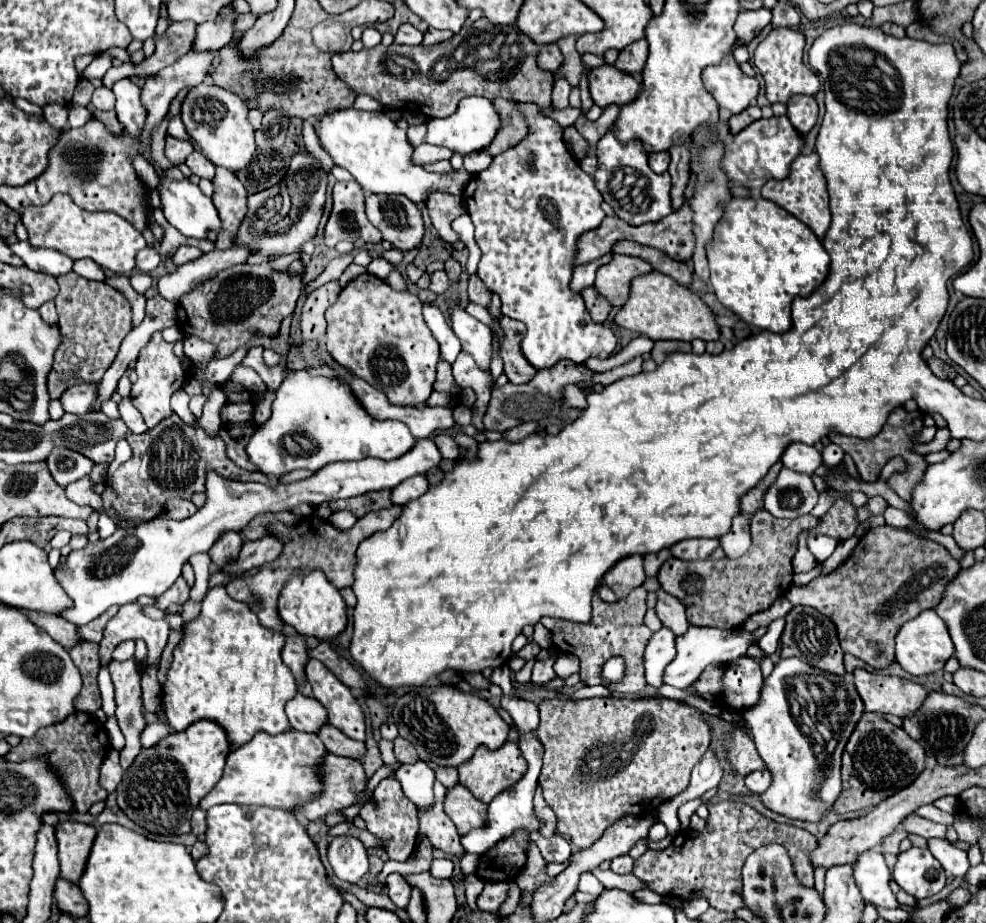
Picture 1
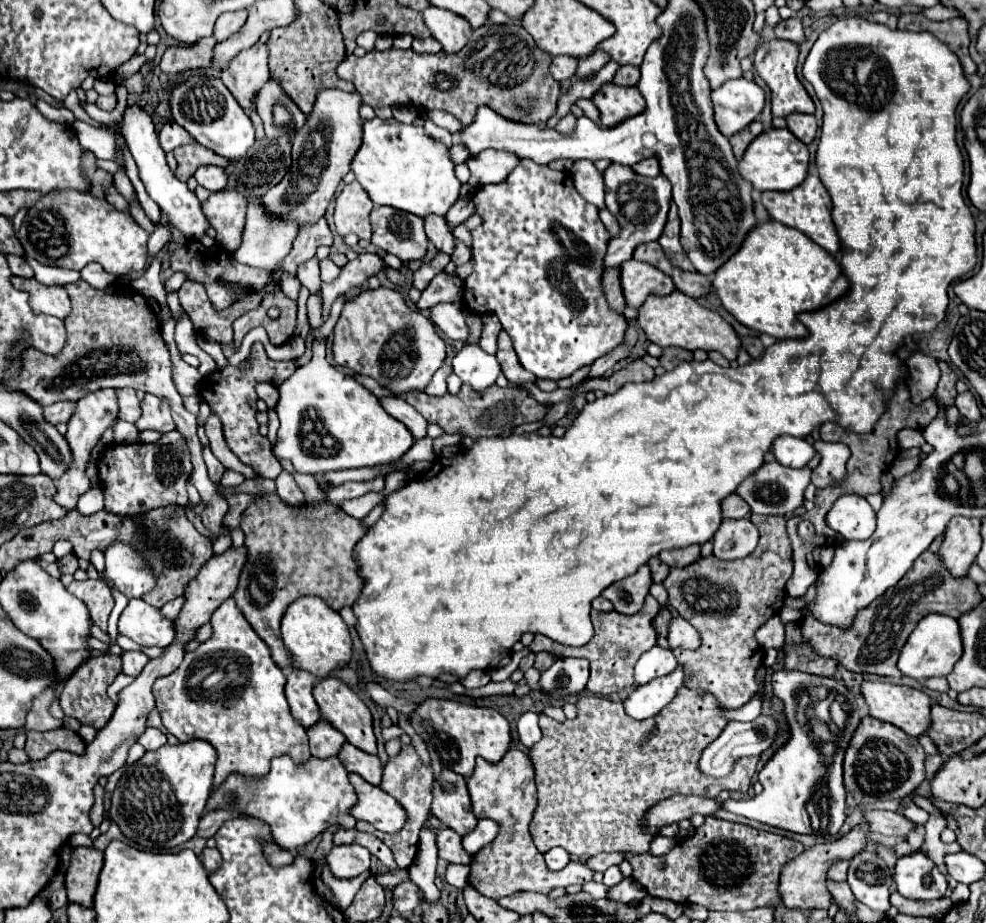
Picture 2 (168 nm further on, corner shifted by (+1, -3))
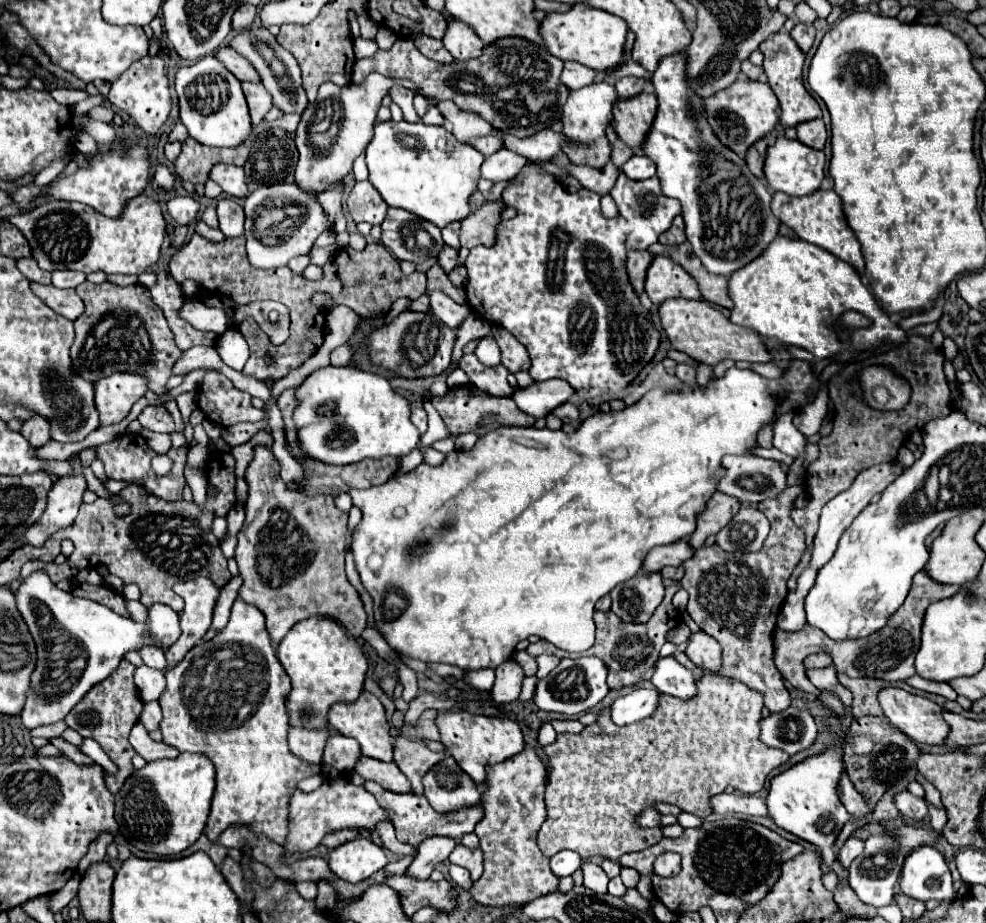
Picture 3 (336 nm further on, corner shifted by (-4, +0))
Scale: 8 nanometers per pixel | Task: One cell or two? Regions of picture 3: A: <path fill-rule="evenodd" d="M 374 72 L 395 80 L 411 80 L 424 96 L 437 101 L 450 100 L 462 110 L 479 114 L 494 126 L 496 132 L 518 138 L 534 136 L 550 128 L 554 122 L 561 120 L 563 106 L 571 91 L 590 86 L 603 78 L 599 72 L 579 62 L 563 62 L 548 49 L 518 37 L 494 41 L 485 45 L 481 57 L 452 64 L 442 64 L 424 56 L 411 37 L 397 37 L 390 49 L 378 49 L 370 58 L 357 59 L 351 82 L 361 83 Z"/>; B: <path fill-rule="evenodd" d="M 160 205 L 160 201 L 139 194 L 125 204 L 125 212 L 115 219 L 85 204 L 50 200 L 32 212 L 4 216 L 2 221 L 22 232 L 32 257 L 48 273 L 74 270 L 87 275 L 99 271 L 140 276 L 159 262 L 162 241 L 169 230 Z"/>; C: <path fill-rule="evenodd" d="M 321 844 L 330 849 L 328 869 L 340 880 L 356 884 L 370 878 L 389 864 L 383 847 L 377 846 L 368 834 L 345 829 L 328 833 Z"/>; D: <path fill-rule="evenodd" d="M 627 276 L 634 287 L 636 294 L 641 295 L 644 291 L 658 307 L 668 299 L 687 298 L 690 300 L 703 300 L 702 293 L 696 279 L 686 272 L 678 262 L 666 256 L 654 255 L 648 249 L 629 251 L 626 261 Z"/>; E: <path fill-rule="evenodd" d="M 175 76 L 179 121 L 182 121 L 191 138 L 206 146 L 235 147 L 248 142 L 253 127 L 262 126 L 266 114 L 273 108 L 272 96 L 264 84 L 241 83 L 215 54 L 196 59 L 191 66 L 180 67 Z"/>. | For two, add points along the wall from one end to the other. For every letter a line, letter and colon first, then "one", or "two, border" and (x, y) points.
A: two, border (565, 62), (561, 69), (560, 79), (570, 91)
B: one
C: two, border (368, 839), (363, 835), (359, 836), (341, 843), (330, 850)
D: two, border (655, 255), (646, 269), (644, 279), (645, 290)
E: two, border (241, 83), (247, 105), (252, 127)

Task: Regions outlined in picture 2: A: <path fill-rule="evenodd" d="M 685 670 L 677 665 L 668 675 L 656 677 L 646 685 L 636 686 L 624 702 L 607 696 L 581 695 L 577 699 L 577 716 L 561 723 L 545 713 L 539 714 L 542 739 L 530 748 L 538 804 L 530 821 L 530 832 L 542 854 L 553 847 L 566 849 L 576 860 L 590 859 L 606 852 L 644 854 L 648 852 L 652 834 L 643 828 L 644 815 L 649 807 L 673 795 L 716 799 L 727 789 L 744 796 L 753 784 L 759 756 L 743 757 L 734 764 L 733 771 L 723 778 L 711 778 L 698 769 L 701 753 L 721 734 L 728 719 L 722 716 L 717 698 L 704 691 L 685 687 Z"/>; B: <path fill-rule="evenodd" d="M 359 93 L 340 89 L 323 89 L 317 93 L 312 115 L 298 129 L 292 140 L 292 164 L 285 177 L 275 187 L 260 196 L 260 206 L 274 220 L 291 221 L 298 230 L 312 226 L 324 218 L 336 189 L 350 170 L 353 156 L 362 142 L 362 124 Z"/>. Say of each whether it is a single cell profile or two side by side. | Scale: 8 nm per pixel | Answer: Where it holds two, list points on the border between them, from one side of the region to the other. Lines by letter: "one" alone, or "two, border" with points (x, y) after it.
A: two, border (684, 685), (656, 714), (646, 718), (632, 718), (625, 712), (624, 702)
B: one

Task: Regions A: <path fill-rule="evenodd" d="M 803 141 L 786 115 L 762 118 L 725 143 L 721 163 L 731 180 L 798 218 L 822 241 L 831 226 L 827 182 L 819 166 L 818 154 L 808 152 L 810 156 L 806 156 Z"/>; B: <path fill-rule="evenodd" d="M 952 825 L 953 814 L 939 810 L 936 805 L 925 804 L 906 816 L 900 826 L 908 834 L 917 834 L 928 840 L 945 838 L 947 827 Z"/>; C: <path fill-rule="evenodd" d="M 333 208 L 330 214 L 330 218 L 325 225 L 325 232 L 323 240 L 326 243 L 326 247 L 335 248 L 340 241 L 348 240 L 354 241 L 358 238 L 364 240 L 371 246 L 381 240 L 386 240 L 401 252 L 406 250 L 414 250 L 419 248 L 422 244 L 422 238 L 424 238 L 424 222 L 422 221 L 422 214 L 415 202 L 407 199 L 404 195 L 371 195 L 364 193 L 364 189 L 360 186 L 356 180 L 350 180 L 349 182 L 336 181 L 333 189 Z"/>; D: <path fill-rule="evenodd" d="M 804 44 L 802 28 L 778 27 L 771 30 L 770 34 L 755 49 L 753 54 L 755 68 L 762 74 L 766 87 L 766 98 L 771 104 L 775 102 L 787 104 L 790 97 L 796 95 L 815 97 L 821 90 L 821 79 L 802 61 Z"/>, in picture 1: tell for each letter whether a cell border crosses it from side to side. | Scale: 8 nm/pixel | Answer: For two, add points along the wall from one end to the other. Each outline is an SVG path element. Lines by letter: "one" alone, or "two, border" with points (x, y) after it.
A: two, border (804, 152), (791, 163), (789, 173), (783, 179), (770, 179), (758, 193)
B: two, border (914, 813), (933, 821), (944, 823), (947, 826)
C: two, border (367, 195), (364, 198), (364, 212), (367, 219), (380, 233), (382, 239)
D: one

